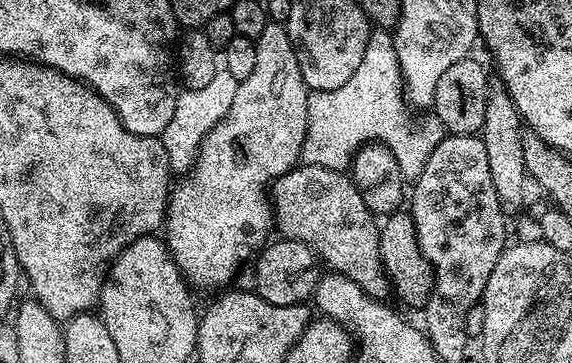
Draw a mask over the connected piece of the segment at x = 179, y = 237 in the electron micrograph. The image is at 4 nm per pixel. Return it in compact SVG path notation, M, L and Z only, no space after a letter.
M270 22L268 26L264 29L264 33L260 33L260 37L254 40L254 44L256 45L256 65L252 68L252 74L248 77L244 77L238 84L238 88L236 89L236 97L232 97L232 109L228 109L228 113L226 116L221 119L216 126L211 129L204 137L204 141L200 145L200 149L198 150L198 160L194 162L194 166L190 168L188 174L185 176L186 179L183 181L182 184L175 186L173 190L170 192L170 198L166 205L166 217L164 220L164 232L166 231L166 235L164 234L164 242L166 244L167 251L170 252L170 258L173 259L174 263L178 267L178 272L181 273L182 278L186 280L187 284L191 288L197 289L197 287L222 287L225 288L227 285L225 283L230 283L234 279L234 274L237 273L238 270L241 269L242 263L249 264L251 260L257 256L258 252L262 250L263 247L266 246L268 240L271 238L272 232L275 230L276 224L274 221L274 205L272 202L272 195L271 195L271 187L274 182L276 182L280 177L284 177L286 173L292 170L292 168L299 166L300 160L302 159L302 146L304 145L304 141L306 140L306 126L308 125L308 97L310 96L311 92L308 90L306 86L306 82L304 81L304 77L300 73L300 61L296 61L296 49L292 45L292 41L288 37L288 33L286 32L285 26L280 23L273 23Z

